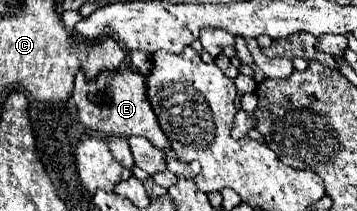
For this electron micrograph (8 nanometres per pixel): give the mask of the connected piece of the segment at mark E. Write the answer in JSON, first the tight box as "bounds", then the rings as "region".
{"bounds":[72,67,170,151],"region":[[[122,67],[112,75],[108,71],[102,71],[102,75],[98,75],[92,81],[86,81],[84,73],[80,71],[76,75],[72,99],[76,103],[78,117],[80,117],[84,127],[98,131],[98,133],[104,133],[108,137],[130,139],[134,135],[140,135],[140,137],[146,137],[150,143],[154,143],[162,151],[170,149],[170,141],[162,133],[158,119],[156,119],[156,115],[154,115],[154,111],[146,99],[144,75],[140,75],[138,71],[132,71],[128,67]]]}

